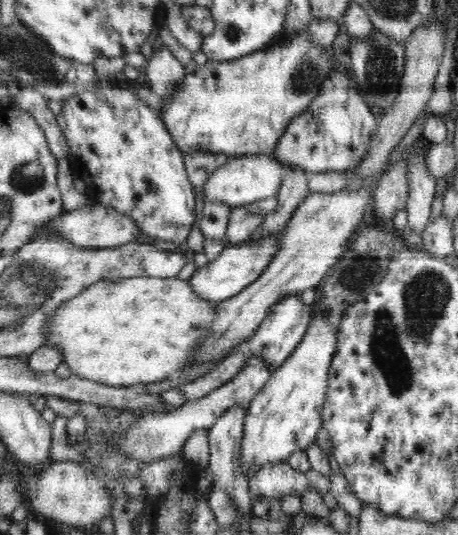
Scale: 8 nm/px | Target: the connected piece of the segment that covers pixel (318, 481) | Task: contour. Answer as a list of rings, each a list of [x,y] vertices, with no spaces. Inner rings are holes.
[[[286,461],[262,465],[258,470],[248,473],[251,500],[258,497],[281,499],[284,495],[296,493],[302,497],[307,488],[315,488],[328,499],[329,477],[309,470],[300,472],[293,469]]]

